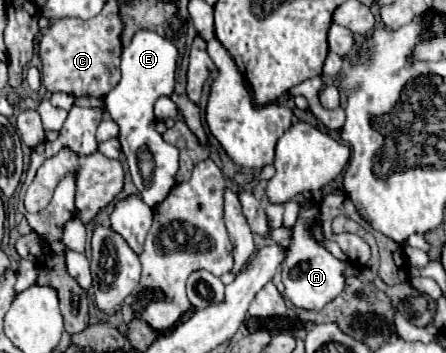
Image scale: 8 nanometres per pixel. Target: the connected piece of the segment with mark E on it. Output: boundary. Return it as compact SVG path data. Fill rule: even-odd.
M138 29L134 33L130 45L124 47L124 51L122 51L122 67L120 67L122 79L104 97L108 115L120 127L118 141L128 159L132 181L134 181L136 189L140 191L142 201L148 207L154 207L154 205L158 205L158 201L164 201L168 197L170 189L176 185L180 151L162 139L162 135L156 131L156 119L154 119L156 99L162 95L172 95L172 91L174 91L176 57L178 57L178 49L174 47L174 43L162 39L154 31Z

